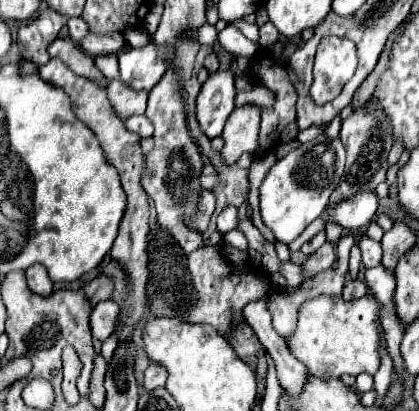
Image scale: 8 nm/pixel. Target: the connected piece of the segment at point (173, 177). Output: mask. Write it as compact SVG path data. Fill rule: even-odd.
M187 38L179 40L175 68L167 70L163 74L161 82L149 92L149 102L147 102L145 116L155 126L155 132L153 132L155 146L153 146L151 152L145 154L145 172L141 176L141 186L155 200L159 226L167 228L169 234L177 240L177 244L185 252L193 252L193 250L205 246L203 236L195 230L189 230L183 224L183 216L195 214L195 210L197 210L197 196L199 196L199 190L201 190L199 174L201 174L201 168L203 168L201 150L197 148L197 144L189 136L187 120L185 120L185 108L183 108L183 100L179 96L179 90L191 78L193 60L195 60L197 50L199 50L199 42L195 44L193 40L187 40Z

